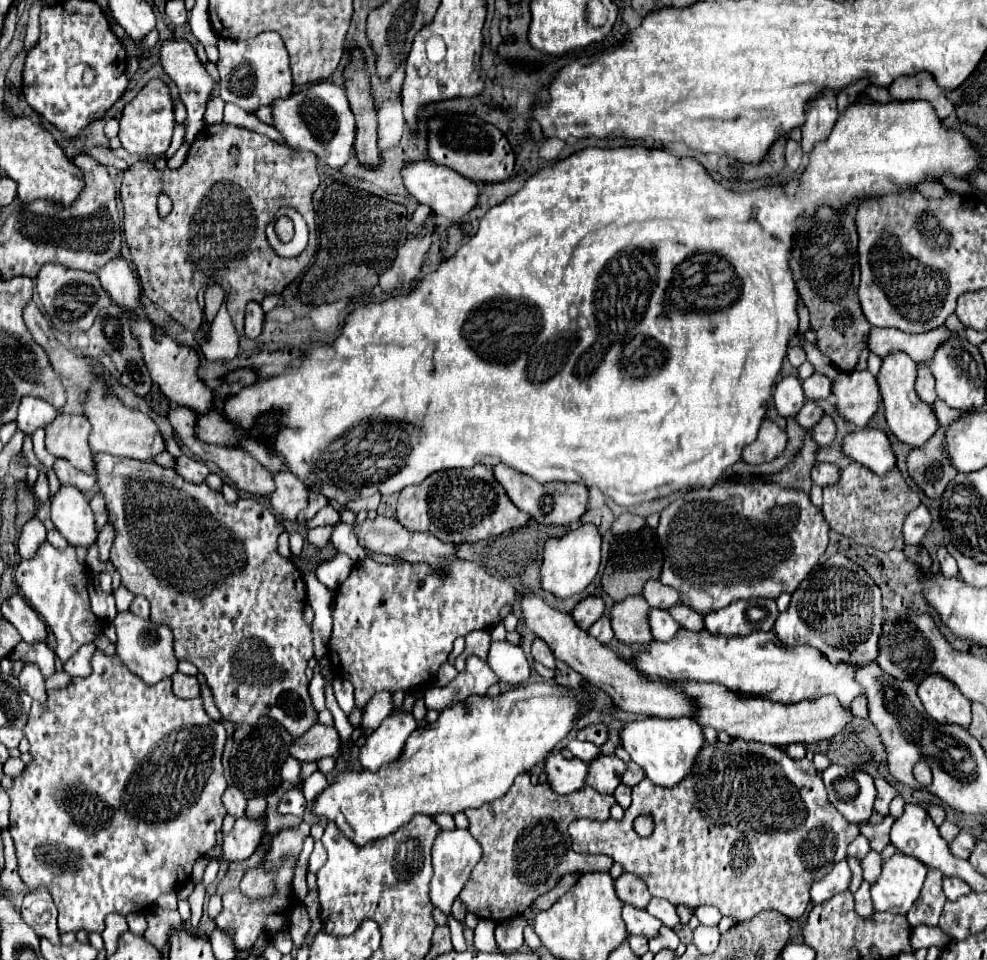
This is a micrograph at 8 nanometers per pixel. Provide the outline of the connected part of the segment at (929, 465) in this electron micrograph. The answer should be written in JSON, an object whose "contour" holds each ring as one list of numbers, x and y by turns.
{"contour":[[939,427,925,445,911,449,907,455,909,477,931,499,939,499,945,485,957,475,957,471,951,469,951,461,947,461,947,453,939,449,939,441,943,441,943,427]]}

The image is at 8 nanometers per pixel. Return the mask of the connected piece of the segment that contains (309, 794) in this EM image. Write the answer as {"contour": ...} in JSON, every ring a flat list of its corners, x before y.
{"contour":[[315,771,313,775,309,775,309,777,303,781,303,793,305,793,305,799,311,803,311,801,317,797,317,793,321,793,325,787,327,787,325,775,319,773,319,771]]}

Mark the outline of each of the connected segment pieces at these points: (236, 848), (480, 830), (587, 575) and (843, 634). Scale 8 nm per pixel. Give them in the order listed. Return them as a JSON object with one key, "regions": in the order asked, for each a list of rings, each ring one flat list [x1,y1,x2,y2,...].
{"regions":[[[265,815,259,819,249,819,249,817,237,819,233,831,223,837,223,859,227,863,249,859,263,841,265,825,267,825]],[[523,773,503,799,481,805,479,809,465,809,463,813,469,819,467,829,483,847,479,863,459,893,465,909,481,919,505,921,521,915,567,873,607,873,613,865,611,857,575,853,567,837,567,825,575,821,575,817,606,821,613,803,613,795,597,793,591,787,559,795,547,783,529,783,527,773]],[[583,523,579,529,567,531,563,537,549,537,543,547,541,585,555,597,573,597,581,593,597,575,601,561,601,535,593,523]],[[831,557,829,561,825,561,823,565,819,565,819,569,817,569,815,573,809,573,809,575,803,579,803,583,797,587,797,591,795,591,793,597,791,597,789,609,777,617,777,621,775,621,775,625,773,625,773,631,775,631,775,635,781,639,783,645,787,645,787,647,795,647,795,645,811,645,811,647,819,649,831,663,849,663,849,665,853,665,853,667,867,665,867,663,871,663,871,661,877,657,877,653,879,653,879,645,877,645,877,643,879,643,881,621,883,621,881,591,879,591,879,587,875,585,875,581,867,575,867,571,847,571,847,569,837,569,837,563,831,563,831,561,833,561,833,557]]]}

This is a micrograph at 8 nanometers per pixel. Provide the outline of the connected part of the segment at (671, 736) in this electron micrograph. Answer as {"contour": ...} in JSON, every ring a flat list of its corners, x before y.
{"contour":[[647,717,641,721,631,721,621,727,621,745,655,785,671,787,677,785,685,773,693,767,699,749,703,749,703,731,691,717,681,719,661,719]]}

